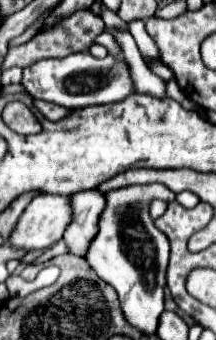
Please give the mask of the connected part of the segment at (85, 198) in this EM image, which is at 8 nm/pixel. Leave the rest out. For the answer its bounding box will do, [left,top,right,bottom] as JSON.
[65,191,103,255]

